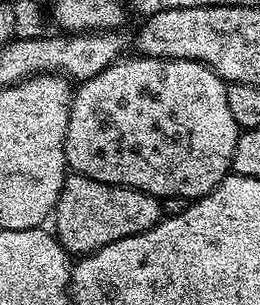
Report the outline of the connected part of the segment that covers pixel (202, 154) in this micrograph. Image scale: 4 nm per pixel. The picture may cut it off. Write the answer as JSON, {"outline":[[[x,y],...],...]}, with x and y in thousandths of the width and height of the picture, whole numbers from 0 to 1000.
{"outline":[[[538,180],[519,190],[458,190],[408,226],[392,226],[392,239],[319,262],[288,289],[277,318],[277,354],[269,357],[269,397],[254,410],[254,475],[246,479],[246,511],[262,531],[262,548],[288,570],[327,574],[362,593],[512,613],[535,626],[596,639],[612,656],[638,646],[715,646],[727,659],[777,652],[785,643],[804,639],[892,561],[900,475],[915,462],[927,433],[869,334],[877,275],[846,249],[827,246],[788,207],[765,207],[742,193],[596,193],[573,180]]]}

